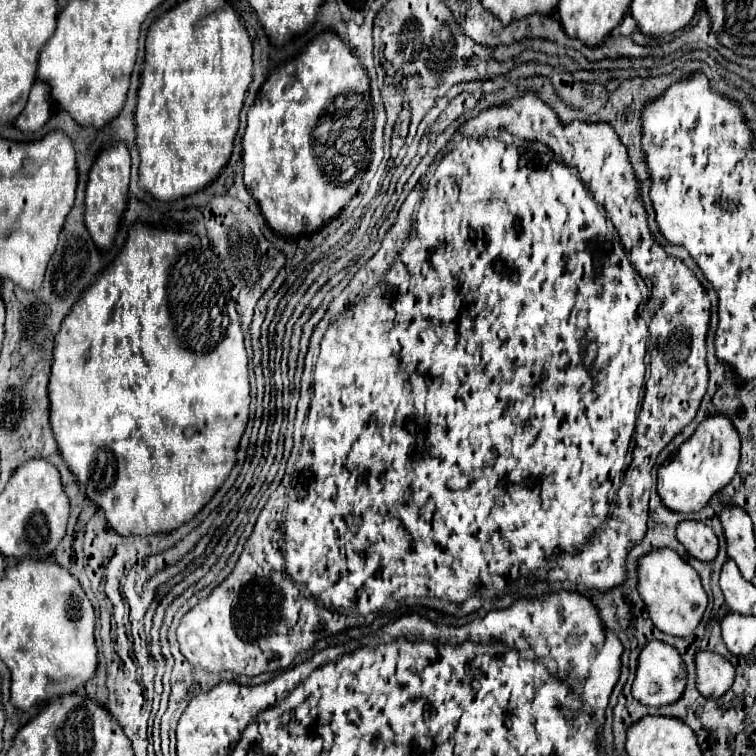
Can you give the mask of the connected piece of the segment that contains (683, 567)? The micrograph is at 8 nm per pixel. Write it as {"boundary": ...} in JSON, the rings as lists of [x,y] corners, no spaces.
{"boundary":[[[675,550],[651,552],[639,564],[639,594],[647,604],[653,624],[673,636],[689,636],[703,618],[707,608],[707,592],[701,586],[697,570]]]}

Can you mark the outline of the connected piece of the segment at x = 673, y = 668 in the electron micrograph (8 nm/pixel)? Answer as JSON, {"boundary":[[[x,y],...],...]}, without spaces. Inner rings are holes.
{"boundary":[[[659,640],[647,642],[647,646],[639,654],[639,666],[633,682],[633,698],[645,706],[659,708],[659,706],[677,702],[685,692],[685,684],[687,684],[687,668],[685,668],[683,656],[665,642],[659,642]]]}

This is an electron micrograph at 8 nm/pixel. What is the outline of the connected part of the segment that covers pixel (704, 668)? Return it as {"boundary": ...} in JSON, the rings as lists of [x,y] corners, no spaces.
{"boundary":[[[699,652],[697,660],[697,688],[707,698],[723,696],[733,680],[735,680],[735,666],[717,652]]]}

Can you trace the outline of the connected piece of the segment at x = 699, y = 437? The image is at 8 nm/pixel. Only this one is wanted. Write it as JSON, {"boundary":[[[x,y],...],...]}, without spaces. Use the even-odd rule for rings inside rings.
{"boundary":[[[709,416],[703,420],[695,434],[679,446],[675,454],[669,456],[669,460],[663,462],[657,474],[657,490],[667,504],[667,508],[675,512],[699,512],[715,492],[725,488],[739,466],[741,460],[741,440],[733,426],[733,422],[727,416]]]}

